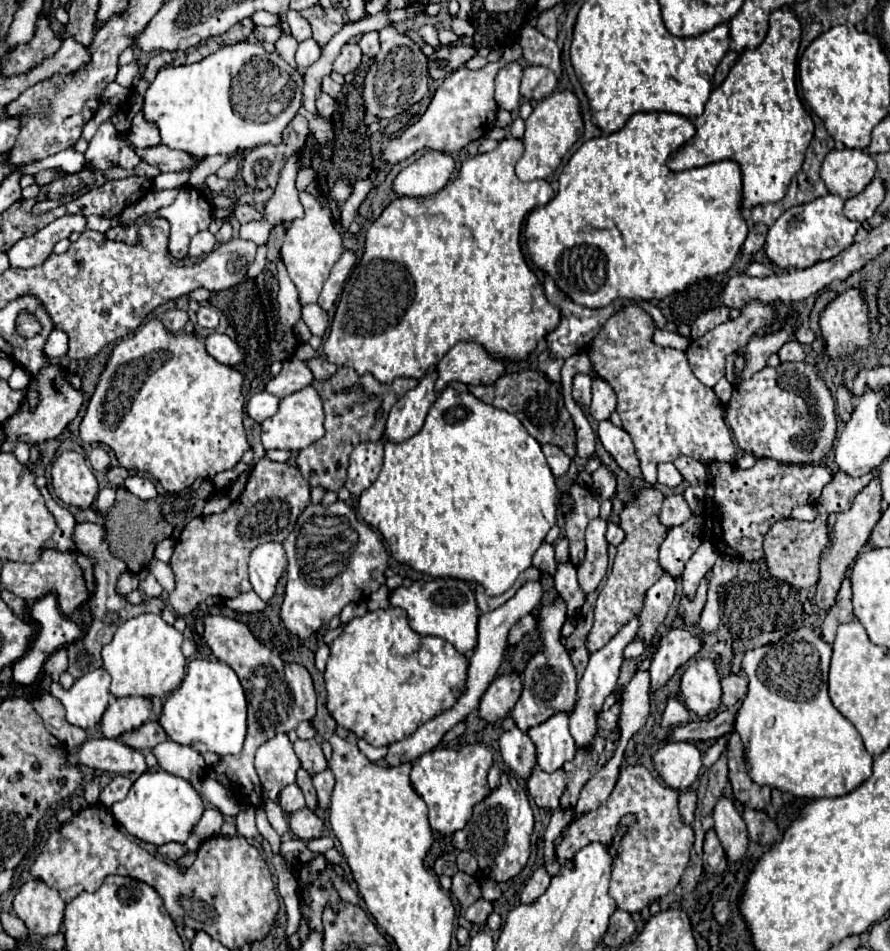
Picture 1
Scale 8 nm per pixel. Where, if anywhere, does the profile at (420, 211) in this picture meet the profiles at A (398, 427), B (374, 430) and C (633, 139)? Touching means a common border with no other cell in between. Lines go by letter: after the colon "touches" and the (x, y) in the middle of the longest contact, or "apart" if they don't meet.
A: touches (426, 372)
B: touches (375, 377)
C: touches (526, 219)

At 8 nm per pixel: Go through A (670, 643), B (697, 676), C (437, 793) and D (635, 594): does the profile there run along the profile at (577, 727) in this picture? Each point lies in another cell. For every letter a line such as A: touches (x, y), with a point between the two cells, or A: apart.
A: apart
B: apart
C: apart
D: touches (613, 635)

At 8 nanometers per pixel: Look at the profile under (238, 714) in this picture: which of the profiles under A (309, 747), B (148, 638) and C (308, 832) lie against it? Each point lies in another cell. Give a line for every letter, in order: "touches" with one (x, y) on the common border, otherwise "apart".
A: apart
B: touches (179, 683)
C: apart

